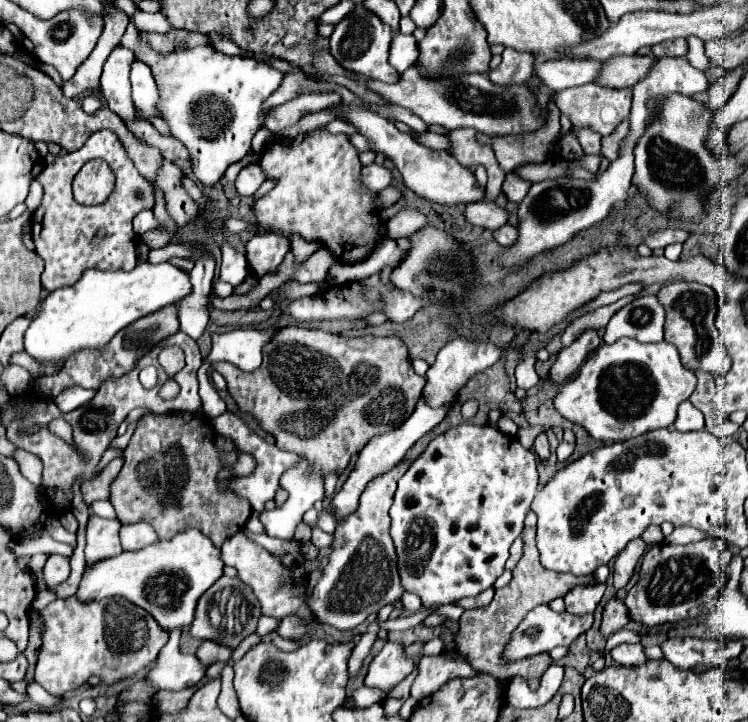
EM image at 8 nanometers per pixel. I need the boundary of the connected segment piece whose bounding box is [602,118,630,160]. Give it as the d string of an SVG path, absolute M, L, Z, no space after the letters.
M628 118L622 121L622 124L608 136L602 138L602 156L606 156L608 160L614 160L618 156L618 146L620 146L620 140L624 139L624 136L628 135L630 129L630 121Z

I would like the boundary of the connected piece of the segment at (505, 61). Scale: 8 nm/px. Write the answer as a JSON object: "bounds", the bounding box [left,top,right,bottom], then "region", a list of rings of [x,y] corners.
{"bounds":[488,48,536,84],"region":[[[506,48],[502,52],[500,66],[490,70],[488,76],[492,76],[492,80],[500,82],[500,84],[524,84],[526,78],[530,78],[534,74],[532,72],[534,62],[536,62],[536,54]]]}

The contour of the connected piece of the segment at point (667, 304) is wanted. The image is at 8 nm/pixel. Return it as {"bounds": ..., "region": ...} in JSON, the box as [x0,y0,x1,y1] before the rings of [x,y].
{"bounds":[658,282,732,374],"region":[[[670,282],[658,292],[662,306],[666,308],[664,340],[674,344],[680,358],[688,370],[708,370],[724,374],[730,370],[732,362],[726,354],[724,344],[720,344],[718,330],[714,326],[716,318],[716,294],[712,288],[698,282]]]}

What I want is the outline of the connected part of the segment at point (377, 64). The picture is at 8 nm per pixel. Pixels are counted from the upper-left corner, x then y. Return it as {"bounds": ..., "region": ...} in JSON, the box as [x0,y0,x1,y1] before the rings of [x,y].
{"bounds":[332,4,400,82],"region":[[[356,4],[356,8],[342,22],[334,26],[332,56],[336,56],[336,60],[352,72],[360,72],[364,76],[370,76],[382,82],[398,82],[400,74],[396,72],[396,68],[388,64],[392,38],[394,38],[394,30],[388,24],[384,24],[374,12],[366,10],[364,4]]]}

